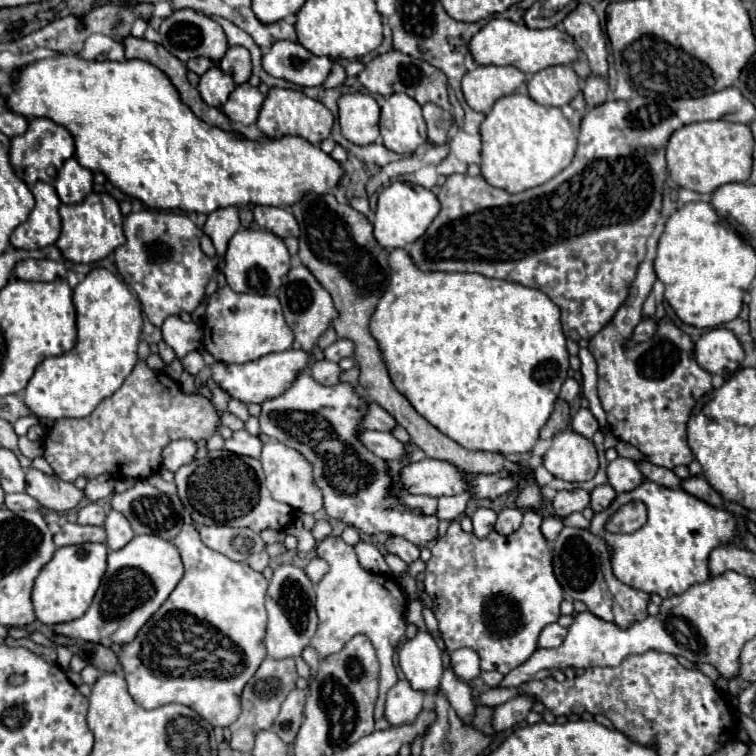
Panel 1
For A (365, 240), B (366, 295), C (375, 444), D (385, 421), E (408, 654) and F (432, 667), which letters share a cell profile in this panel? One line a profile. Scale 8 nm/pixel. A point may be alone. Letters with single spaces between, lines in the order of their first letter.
A B
C
D
E F

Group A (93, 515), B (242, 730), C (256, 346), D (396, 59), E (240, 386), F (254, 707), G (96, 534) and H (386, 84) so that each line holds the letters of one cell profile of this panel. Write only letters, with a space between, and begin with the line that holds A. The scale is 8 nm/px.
A
B F
C
D H
E
G

